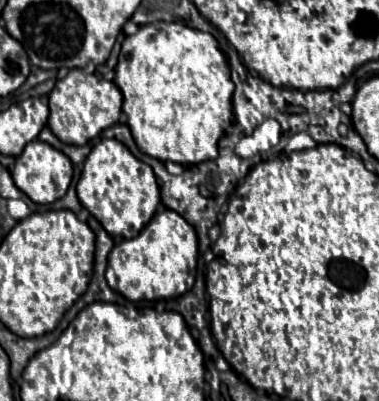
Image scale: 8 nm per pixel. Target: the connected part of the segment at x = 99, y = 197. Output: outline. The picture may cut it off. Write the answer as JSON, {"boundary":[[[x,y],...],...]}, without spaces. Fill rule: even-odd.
{"boundary":[[[101,139],[85,159],[85,167],[77,183],[77,197],[111,237],[129,239],[137,237],[157,211],[159,183],[153,169],[139,161],[121,141]],[[149,189],[157,189],[157,201],[149,201],[149,197],[153,197],[153,191]]]}

